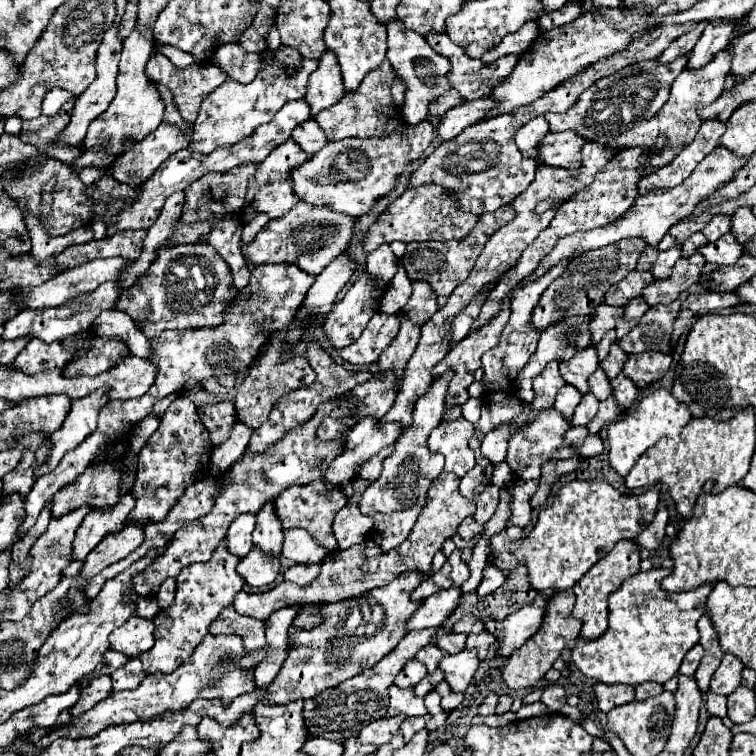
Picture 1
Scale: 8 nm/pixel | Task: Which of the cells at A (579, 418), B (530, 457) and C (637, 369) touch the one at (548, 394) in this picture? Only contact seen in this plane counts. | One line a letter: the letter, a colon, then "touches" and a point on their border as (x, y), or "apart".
A: apart
B: touches (538, 413)
C: apart

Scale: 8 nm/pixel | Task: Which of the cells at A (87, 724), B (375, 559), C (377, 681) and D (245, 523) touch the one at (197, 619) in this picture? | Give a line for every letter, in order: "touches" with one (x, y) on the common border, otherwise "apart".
A: touches (183, 662)
B: touches (234, 596)
C: apart
D: touches (229, 550)

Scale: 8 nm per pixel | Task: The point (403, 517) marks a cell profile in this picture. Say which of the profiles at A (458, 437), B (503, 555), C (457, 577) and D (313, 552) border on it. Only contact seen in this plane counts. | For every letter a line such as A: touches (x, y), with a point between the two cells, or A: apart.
A: touches (433, 450)
B: apart
C: apart
D: apart

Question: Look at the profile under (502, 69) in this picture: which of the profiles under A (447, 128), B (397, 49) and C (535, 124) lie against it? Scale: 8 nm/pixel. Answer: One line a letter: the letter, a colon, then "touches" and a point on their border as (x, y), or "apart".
A: touches (477, 98)
B: touches (449, 82)
C: apart

